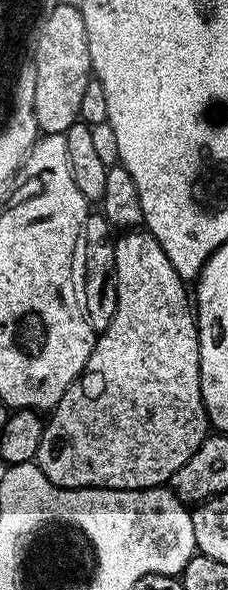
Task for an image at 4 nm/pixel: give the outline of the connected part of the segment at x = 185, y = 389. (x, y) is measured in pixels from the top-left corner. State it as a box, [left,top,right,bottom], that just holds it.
[36,228,210,489]

